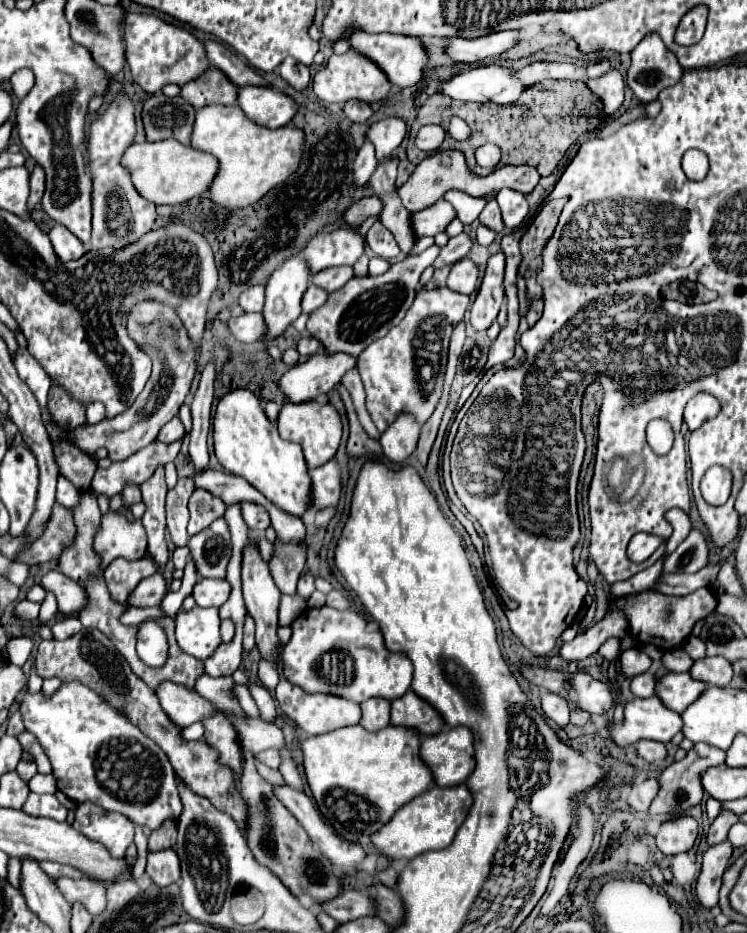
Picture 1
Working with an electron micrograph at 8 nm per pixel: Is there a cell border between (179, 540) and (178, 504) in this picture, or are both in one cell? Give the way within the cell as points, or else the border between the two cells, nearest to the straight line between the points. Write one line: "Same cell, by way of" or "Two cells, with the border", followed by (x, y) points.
Same cell, by way of (179, 522)

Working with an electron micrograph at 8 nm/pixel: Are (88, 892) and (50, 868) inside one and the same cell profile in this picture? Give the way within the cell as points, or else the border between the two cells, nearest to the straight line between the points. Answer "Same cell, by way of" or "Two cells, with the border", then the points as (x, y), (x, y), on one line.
Two cells, with the border (54, 878), (70, 877), (71, 879), (77, 880), (83, 878), (84, 876)

